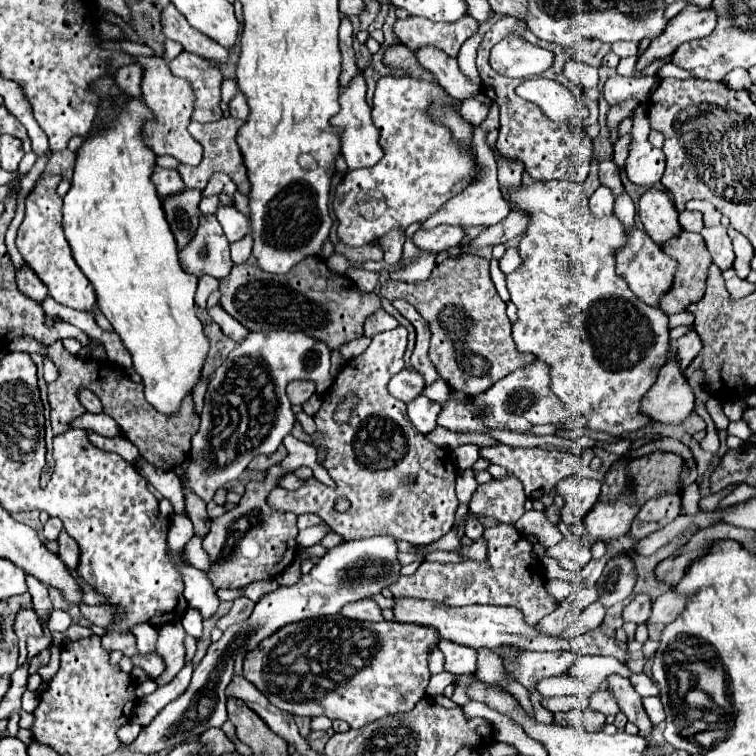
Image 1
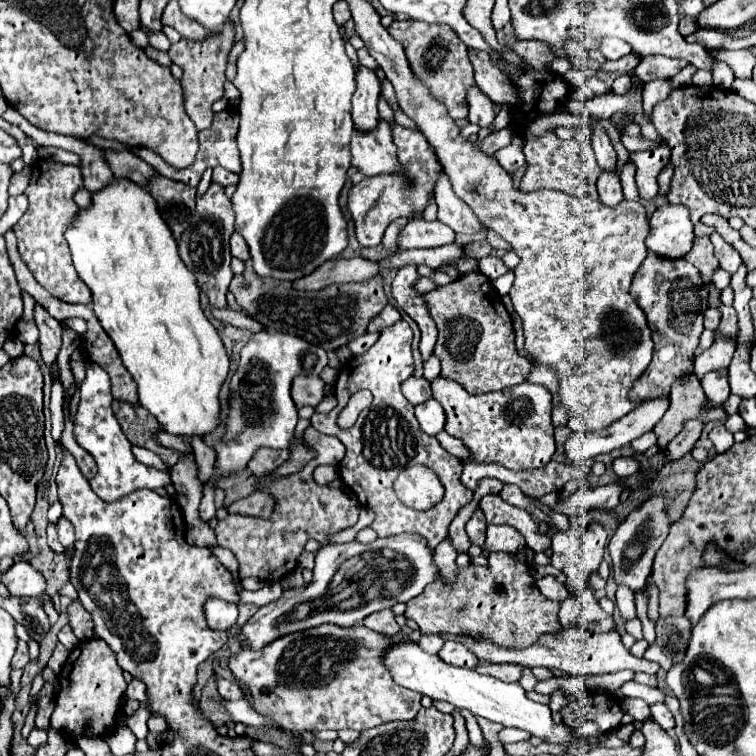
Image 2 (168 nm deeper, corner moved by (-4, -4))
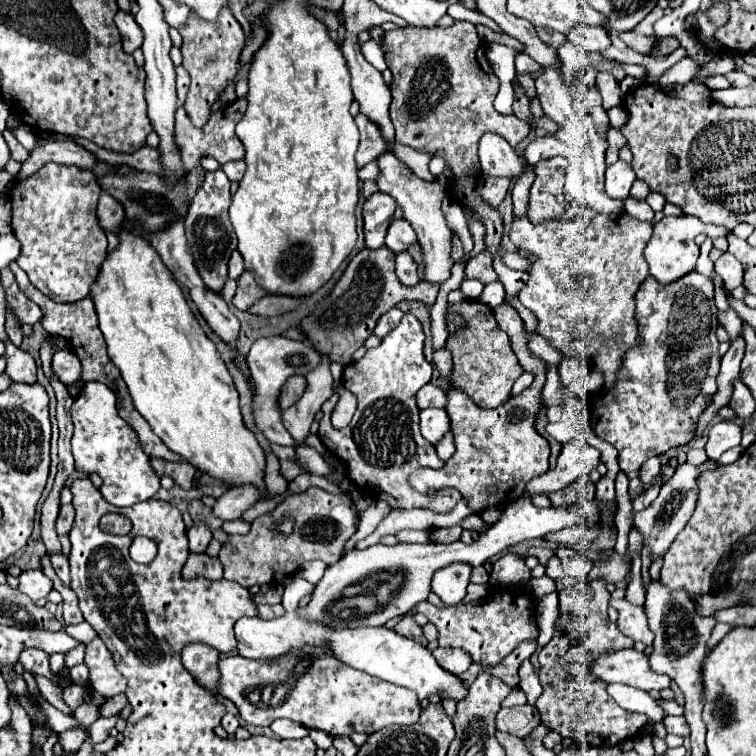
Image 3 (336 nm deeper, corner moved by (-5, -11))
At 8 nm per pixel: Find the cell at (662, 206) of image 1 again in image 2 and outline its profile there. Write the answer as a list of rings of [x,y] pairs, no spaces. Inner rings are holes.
[[[664,204],[650,218],[650,234],[646,248],[662,258],[684,258],[692,248],[692,222],[690,210],[684,206]]]

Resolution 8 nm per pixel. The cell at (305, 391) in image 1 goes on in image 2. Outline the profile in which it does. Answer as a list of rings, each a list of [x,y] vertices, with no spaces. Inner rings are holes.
[[[296,376],[292,380],[292,400],[296,408],[318,406],[324,398],[324,382],[320,376]]]

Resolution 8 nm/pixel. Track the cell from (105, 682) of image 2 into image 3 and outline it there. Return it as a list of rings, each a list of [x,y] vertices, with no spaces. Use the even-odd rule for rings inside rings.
[[[99,637],[87,645],[85,665],[89,667],[89,689],[91,691],[103,697],[113,697],[125,691],[125,679],[117,671],[111,651]]]

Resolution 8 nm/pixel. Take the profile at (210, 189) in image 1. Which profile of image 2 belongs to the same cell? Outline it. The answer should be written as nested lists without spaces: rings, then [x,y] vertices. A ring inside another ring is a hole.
[[[218,166],[218,168],[214,168],[212,182],[218,182],[218,184],[222,184],[222,186],[228,186],[228,184],[238,184],[238,174],[234,174],[234,172],[230,172],[230,170],[226,170],[226,168]]]

